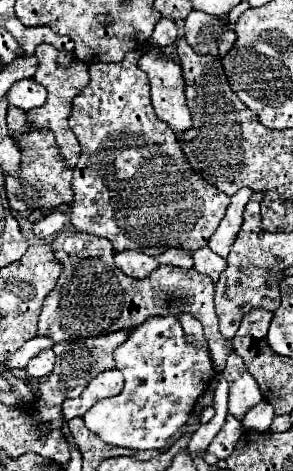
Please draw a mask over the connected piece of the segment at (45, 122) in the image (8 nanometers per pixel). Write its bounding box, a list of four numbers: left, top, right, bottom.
[26,44,90,168]

